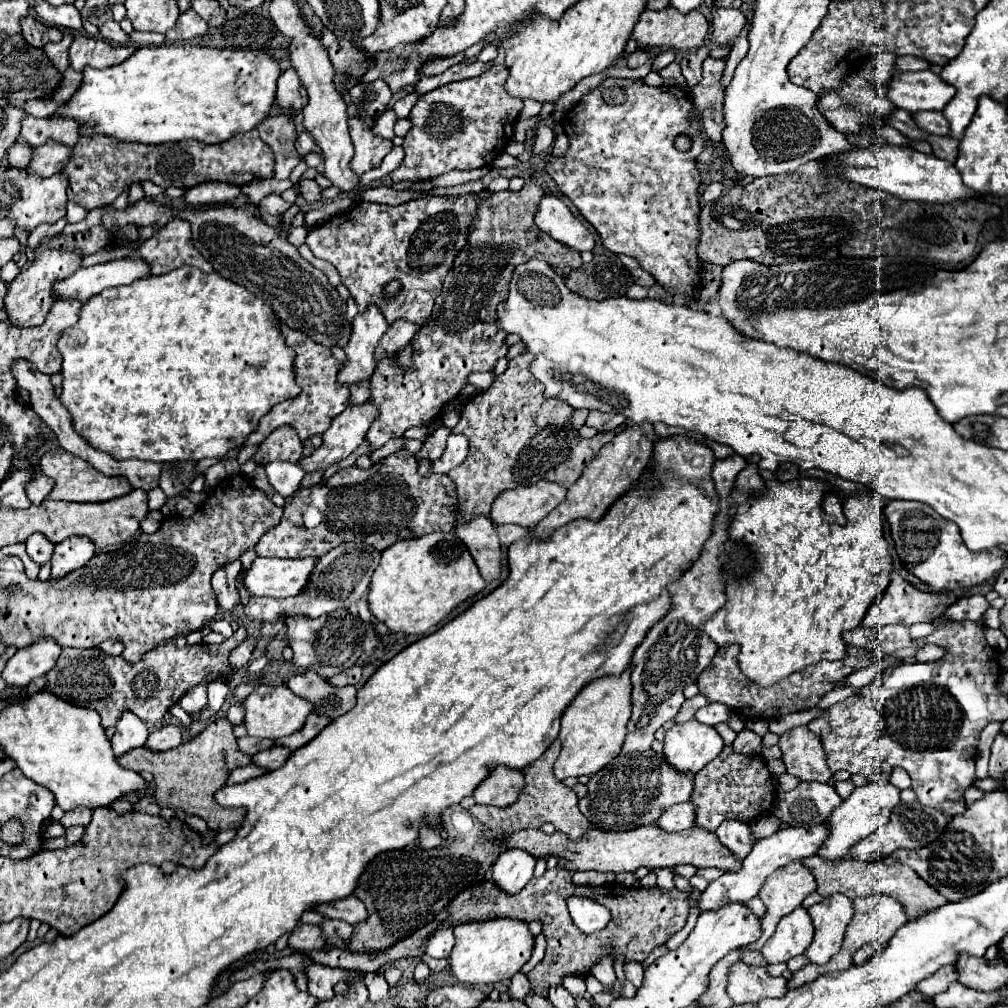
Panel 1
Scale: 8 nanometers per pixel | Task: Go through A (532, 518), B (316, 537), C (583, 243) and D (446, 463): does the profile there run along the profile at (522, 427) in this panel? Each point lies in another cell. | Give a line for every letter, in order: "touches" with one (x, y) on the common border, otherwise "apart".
A: touches (524, 485)
B: touches (456, 489)
C: apart
D: touches (468, 448)

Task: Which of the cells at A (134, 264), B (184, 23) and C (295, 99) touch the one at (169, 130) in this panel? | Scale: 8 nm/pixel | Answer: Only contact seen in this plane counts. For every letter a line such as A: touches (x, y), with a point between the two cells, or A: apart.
A: apart
B: touches (180, 42)
C: touches (275, 89)

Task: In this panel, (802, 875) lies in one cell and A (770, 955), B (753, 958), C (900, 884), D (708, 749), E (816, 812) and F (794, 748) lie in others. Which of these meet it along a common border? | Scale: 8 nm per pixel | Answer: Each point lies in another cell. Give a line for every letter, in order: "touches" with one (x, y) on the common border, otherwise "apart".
A: touches (777, 923)
B: touches (752, 950)
C: touches (812, 873)
D: apart
E: apart
F: apart

